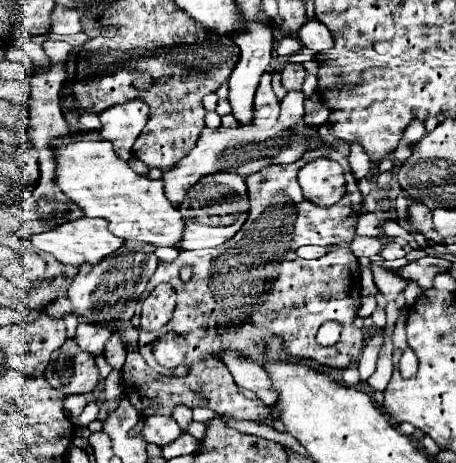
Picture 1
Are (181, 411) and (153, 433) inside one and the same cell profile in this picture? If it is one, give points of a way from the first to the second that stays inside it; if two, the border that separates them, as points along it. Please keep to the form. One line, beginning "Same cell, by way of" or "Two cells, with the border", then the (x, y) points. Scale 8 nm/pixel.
Two cells, with the border (171, 416), (180, 425), (182, 432)

